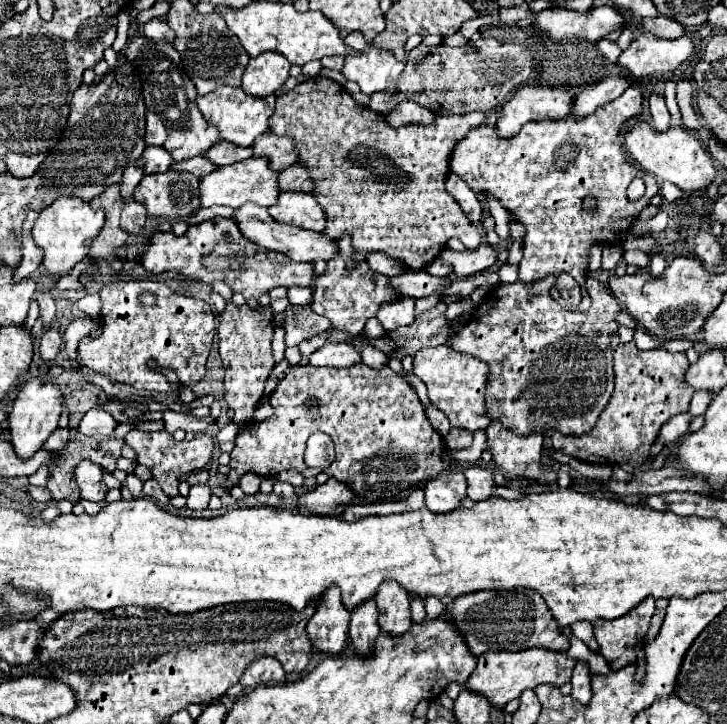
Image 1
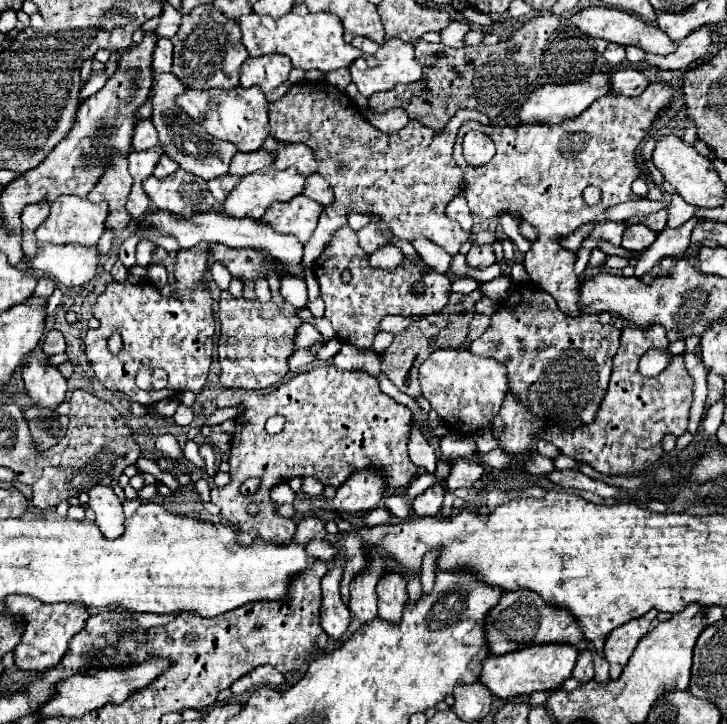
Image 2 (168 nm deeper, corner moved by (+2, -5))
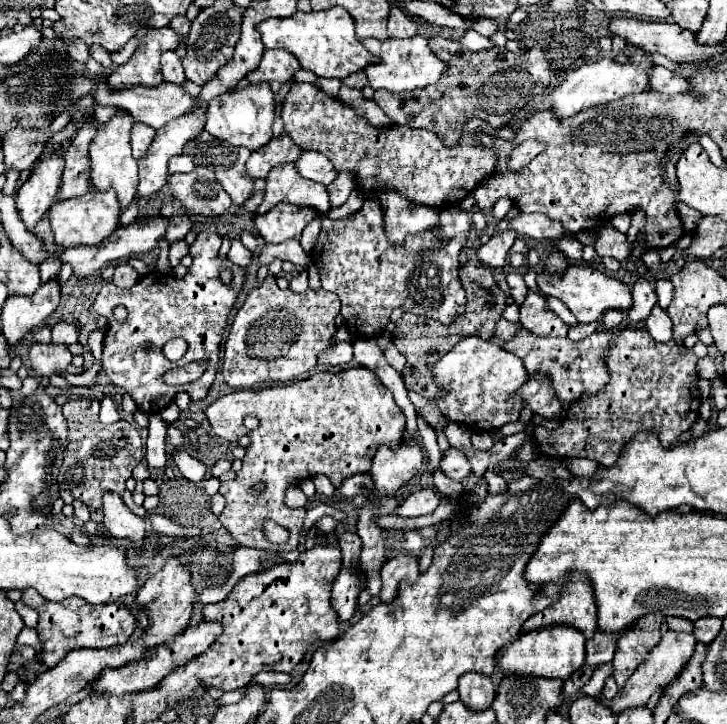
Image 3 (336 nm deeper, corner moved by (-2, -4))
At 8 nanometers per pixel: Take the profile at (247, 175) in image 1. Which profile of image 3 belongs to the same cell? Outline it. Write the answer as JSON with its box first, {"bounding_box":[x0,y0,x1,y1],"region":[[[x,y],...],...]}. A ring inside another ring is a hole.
{"bounding_box":[257,163,331,215],"region":[[[285,163],[285,165],[271,169],[267,177],[267,193],[265,193],[261,207],[257,209],[257,215],[263,211],[269,211],[271,207],[283,201],[311,207],[317,211],[317,215],[325,215],[331,209],[327,187],[311,179],[303,179],[295,171],[293,163]]]}

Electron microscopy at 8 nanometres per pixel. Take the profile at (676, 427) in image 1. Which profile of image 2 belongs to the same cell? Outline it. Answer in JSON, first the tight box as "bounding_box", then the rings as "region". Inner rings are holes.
{"bounding_box":[685,351,707,434],"region":[[[694,351],[685,354],[685,366],[687,366],[689,374],[694,379],[693,408],[691,408],[691,418],[689,418],[687,432],[697,434],[699,422],[703,418],[703,402],[705,402],[705,396],[707,396],[707,370],[703,366],[701,356]]]}

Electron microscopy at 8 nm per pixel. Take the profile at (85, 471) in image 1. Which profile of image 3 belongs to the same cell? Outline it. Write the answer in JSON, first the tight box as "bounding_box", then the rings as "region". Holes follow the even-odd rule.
{"bounding_box":[103,493,147,553],"region":[[[115,493],[103,495],[103,525],[113,533],[115,539],[129,539],[129,545],[139,553],[143,551],[143,539],[147,537],[147,523],[131,513],[123,499]]]}

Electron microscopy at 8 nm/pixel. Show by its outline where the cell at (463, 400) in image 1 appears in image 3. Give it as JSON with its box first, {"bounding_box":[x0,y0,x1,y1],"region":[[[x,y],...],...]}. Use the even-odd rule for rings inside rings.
{"bounding_box":[435,337,529,431],"region":[[[467,337],[435,365],[435,379],[449,391],[447,397],[435,401],[445,417],[457,423],[467,423],[473,431],[495,431],[519,419],[523,399],[519,399],[517,391],[529,375],[523,361],[501,345],[479,337]]]}

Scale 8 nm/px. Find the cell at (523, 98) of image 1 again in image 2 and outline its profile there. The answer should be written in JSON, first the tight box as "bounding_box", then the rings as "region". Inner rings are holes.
{"bounding_box":[517,74,609,124],"region":[[[593,74],[591,78],[575,84],[545,84],[539,90],[535,90],[517,110],[519,124],[561,124],[567,118],[579,116],[583,110],[591,106],[593,100],[605,96],[609,92],[609,76],[607,74]]]}

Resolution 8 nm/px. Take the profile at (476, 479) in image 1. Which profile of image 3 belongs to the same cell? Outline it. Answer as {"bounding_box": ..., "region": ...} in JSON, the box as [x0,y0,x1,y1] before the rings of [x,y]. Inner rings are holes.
{"bounding_box":[441,447,471,481],"region":[[[451,447],[441,457],[441,471],[447,477],[451,477],[453,481],[463,481],[471,473],[471,465],[469,465],[467,457],[463,455],[463,451]]]}

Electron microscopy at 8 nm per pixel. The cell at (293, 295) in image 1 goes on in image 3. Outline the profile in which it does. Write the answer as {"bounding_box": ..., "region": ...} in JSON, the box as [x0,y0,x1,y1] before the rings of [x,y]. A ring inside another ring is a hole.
{"bounding_box":[291,269,309,291],"region":[[[307,269],[299,271],[299,275],[295,275],[291,279],[291,291],[307,291],[309,289],[309,283],[307,283]]]}

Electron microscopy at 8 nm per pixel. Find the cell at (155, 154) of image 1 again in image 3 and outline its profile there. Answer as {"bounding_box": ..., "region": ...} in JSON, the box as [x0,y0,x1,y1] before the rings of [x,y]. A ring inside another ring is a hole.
{"bounding_box":[169,155,195,173],"region":[[[179,155],[169,161],[169,171],[171,173],[189,173],[195,167],[193,159],[189,155]]]}

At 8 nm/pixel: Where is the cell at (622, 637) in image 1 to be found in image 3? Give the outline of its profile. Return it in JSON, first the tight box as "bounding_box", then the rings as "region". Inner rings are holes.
{"bounding_box":[613,615,665,689],"region":[[[645,615],[631,627],[617,643],[617,651],[613,657],[613,677],[617,687],[621,689],[633,671],[647,659],[647,653],[659,643],[661,639],[661,623],[665,621],[663,615]]]}

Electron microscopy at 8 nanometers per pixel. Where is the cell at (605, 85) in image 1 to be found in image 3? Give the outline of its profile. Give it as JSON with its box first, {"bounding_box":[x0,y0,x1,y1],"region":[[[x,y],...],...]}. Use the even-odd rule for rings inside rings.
{"bounding_box":[651,67,693,95],"region":[[[653,67],[651,71],[651,91],[659,91],[665,95],[673,93],[693,93],[693,87],[687,77],[681,77],[665,67]]]}

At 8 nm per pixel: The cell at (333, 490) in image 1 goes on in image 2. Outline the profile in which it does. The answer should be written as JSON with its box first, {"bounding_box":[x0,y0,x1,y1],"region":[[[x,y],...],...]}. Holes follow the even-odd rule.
{"bounding_box":[331,470,385,514],"region":[[[363,470],[351,474],[351,478],[337,488],[331,504],[333,510],[337,512],[347,514],[367,512],[381,504],[383,490],[385,490],[383,476],[377,470]]]}

